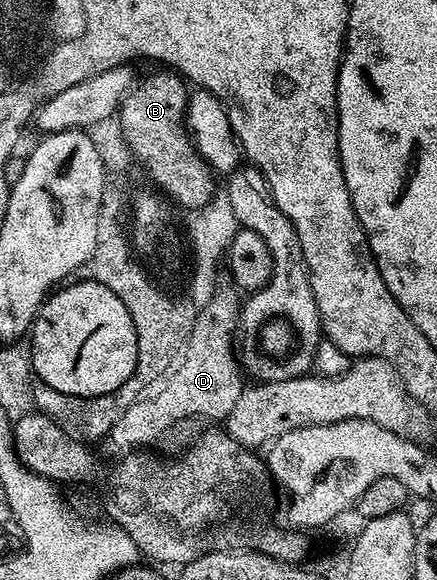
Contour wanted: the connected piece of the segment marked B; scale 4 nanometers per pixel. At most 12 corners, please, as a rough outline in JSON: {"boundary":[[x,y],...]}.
{"boundary":[[140,77],[119,109],[134,161],[174,205],[214,200],[186,81]]}

